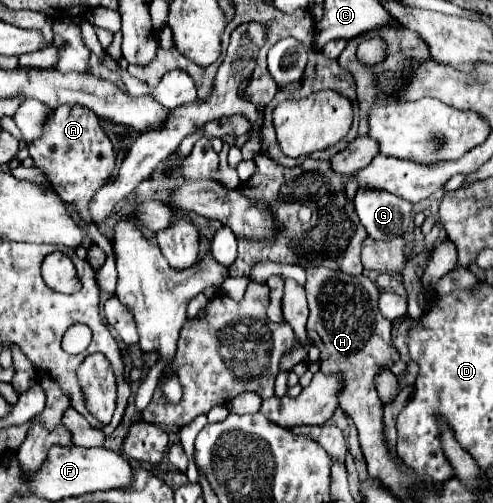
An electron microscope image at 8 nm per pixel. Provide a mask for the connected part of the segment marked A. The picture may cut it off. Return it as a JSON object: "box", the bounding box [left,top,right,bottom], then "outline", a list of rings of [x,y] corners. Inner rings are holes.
{"box":[29,105,117,217],"outline":[[[61,105],[59,109],[51,111],[43,123],[43,135],[29,143],[29,153],[35,161],[35,167],[47,173],[57,195],[65,203],[79,207],[79,213],[83,217],[89,217],[89,199],[113,177],[117,165],[115,147],[107,133],[99,127],[99,117],[81,105]]]}

